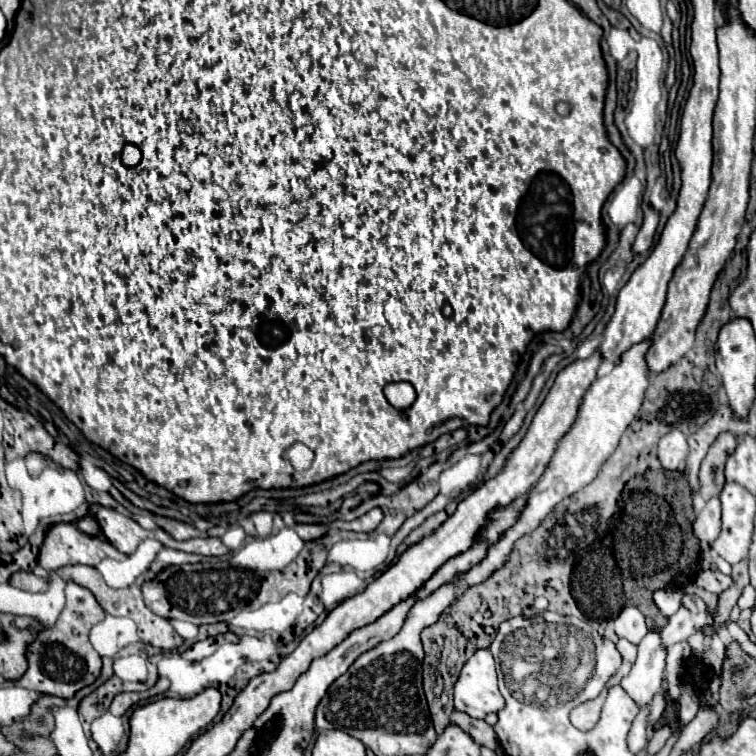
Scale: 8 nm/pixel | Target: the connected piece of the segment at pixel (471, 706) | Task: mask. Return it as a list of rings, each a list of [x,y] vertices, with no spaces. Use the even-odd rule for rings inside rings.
[[[477,650],[465,662],[455,684],[453,700],[455,710],[465,712],[471,718],[485,718],[505,706],[505,700],[497,688],[497,670],[489,650]]]

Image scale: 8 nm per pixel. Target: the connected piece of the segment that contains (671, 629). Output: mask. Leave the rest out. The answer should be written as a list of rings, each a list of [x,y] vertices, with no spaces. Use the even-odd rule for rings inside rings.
[[[681,606],[679,612],[673,614],[669,618],[669,622],[663,626],[663,630],[661,630],[661,646],[669,648],[675,642],[687,640],[693,632],[695,632],[695,624],[693,624],[691,612],[685,606]]]

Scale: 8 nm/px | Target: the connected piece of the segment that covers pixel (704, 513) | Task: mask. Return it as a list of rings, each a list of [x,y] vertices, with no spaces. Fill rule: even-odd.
[[[713,498],[697,514],[697,520],[693,522],[693,534],[699,538],[701,548],[709,548],[717,540],[719,530],[721,530],[721,502],[719,498]]]

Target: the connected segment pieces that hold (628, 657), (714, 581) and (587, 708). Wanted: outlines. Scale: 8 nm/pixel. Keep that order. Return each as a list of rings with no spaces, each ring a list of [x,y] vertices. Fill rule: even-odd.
[[[619,640],[619,642],[617,642],[617,650],[619,650],[621,658],[623,658],[623,664],[621,664],[621,668],[617,670],[617,674],[609,680],[609,686],[619,684],[621,676],[625,676],[625,672],[629,672],[629,668],[633,666],[633,660],[635,660],[635,656],[637,656],[637,648],[633,648],[633,644],[629,644],[627,640]]]
[[[701,570],[699,576],[697,576],[697,580],[695,580],[697,586],[701,586],[707,592],[713,592],[713,594],[721,594],[723,590],[727,590],[731,586],[731,582],[733,580],[729,576],[725,576],[725,574],[721,574],[719,570],[715,570],[715,572]]]
[[[589,700],[589,702],[583,702],[579,706],[575,706],[571,710],[571,724],[579,730],[589,730],[593,728],[593,724],[599,720],[597,716],[597,700]]]

